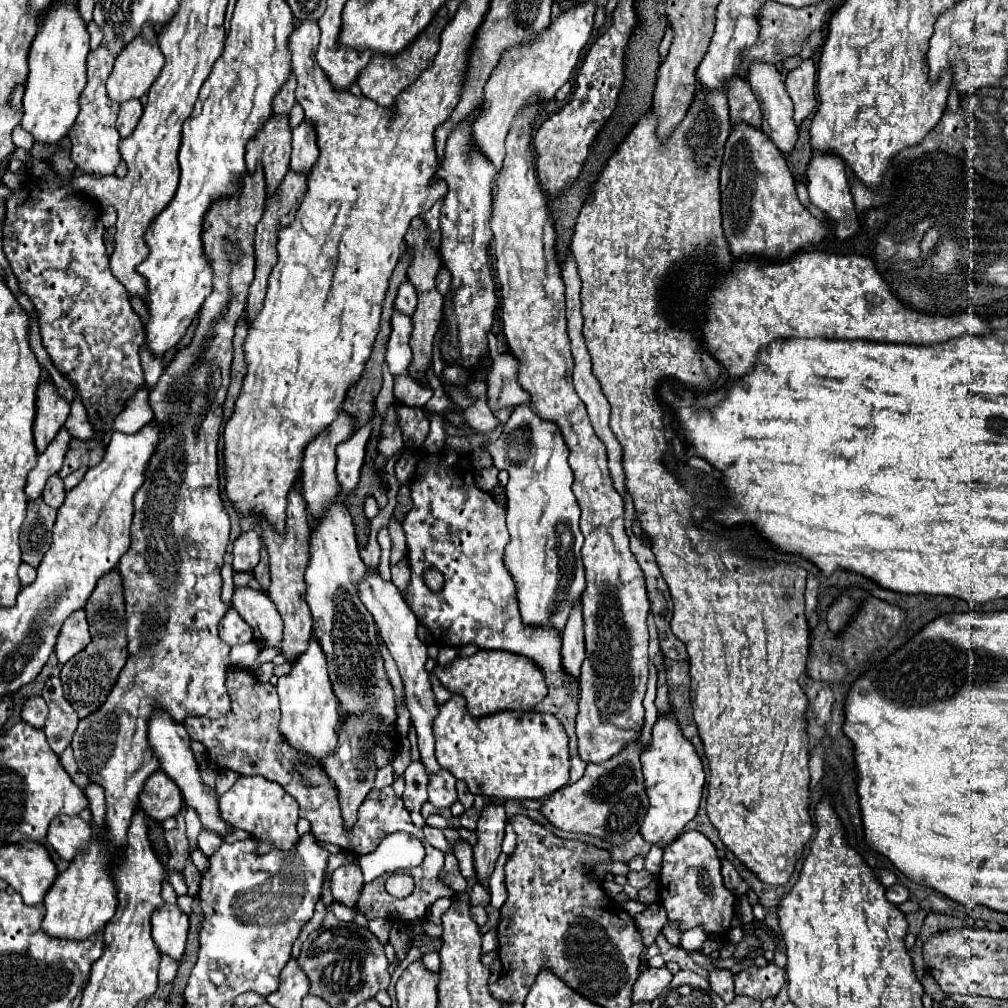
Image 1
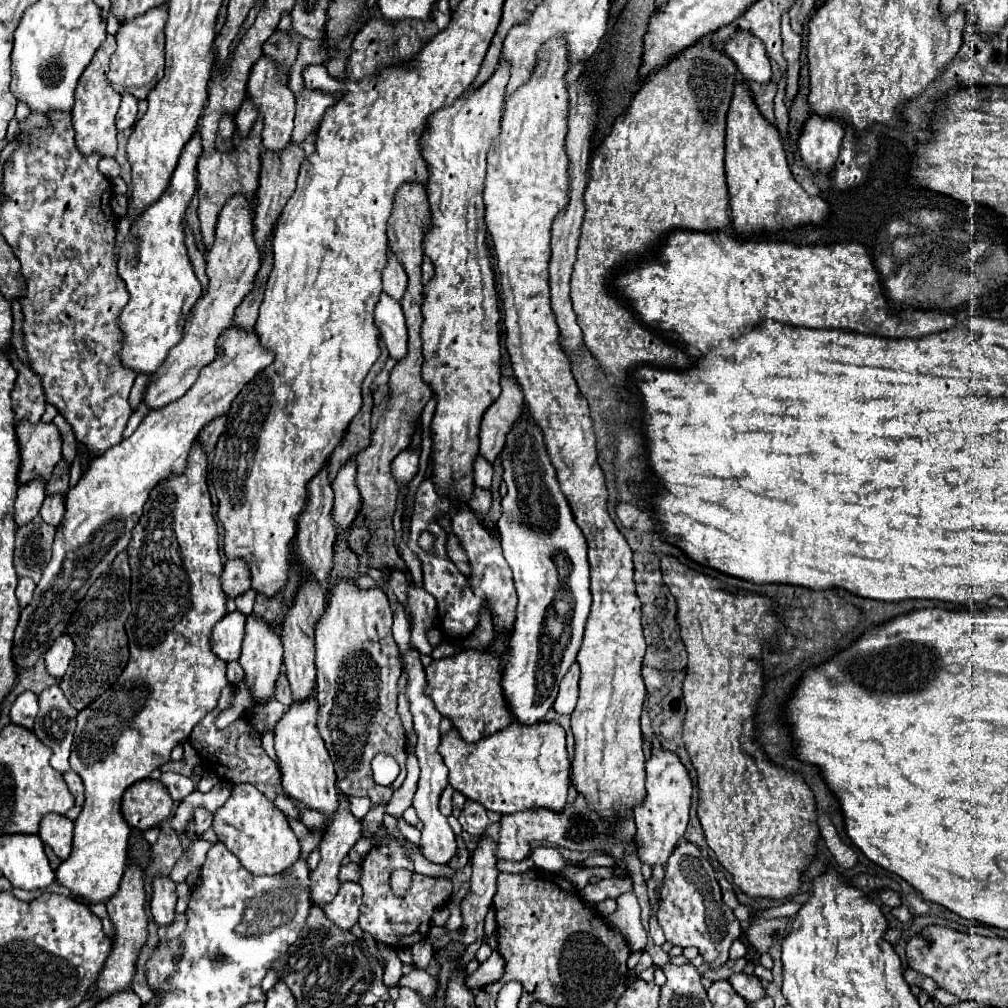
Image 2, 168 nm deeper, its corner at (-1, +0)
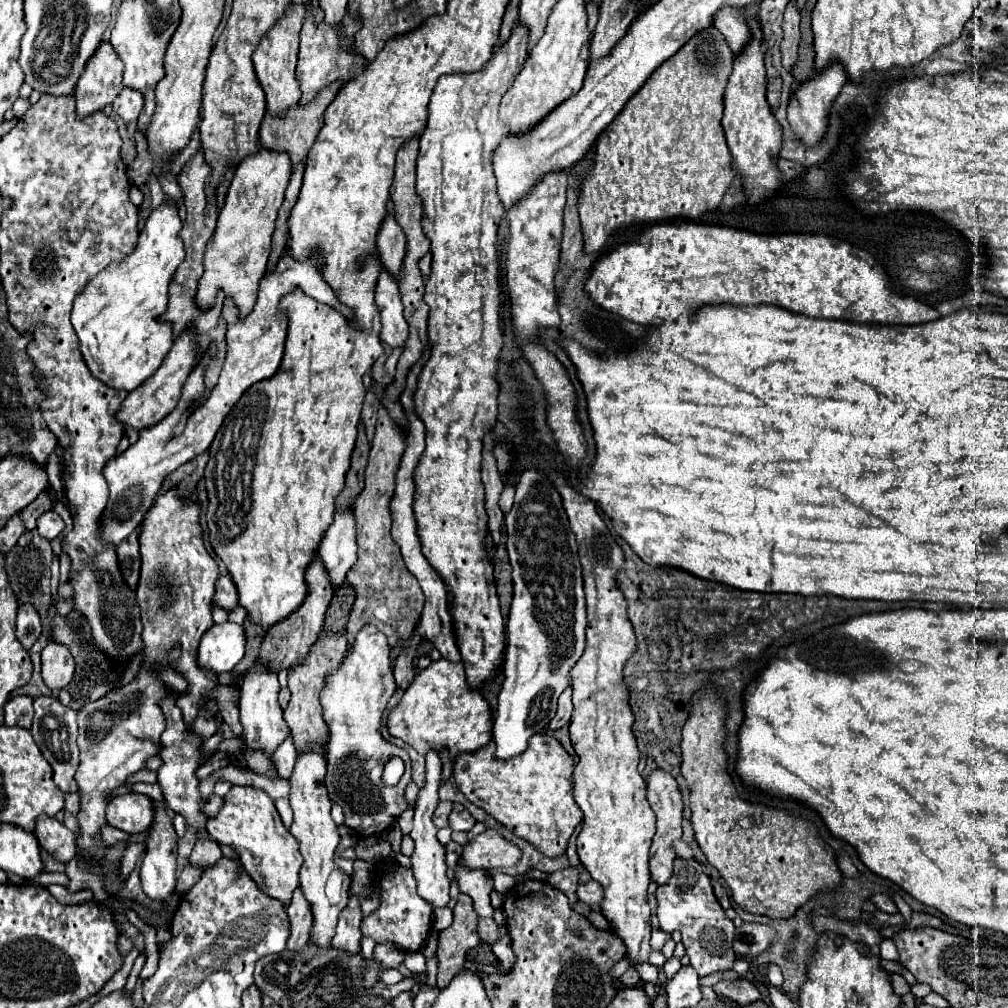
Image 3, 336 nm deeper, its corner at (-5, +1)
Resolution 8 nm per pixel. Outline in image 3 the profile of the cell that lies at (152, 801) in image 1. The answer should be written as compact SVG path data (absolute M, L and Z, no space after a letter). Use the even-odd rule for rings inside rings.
M142 793L118 795L108 803L106 819L126 833L144 833L154 821L154 799Z

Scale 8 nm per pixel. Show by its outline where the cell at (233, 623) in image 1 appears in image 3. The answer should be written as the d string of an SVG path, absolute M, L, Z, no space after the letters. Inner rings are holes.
M224 621L204 633L198 647L198 663L214 673L230 671L242 661L244 647L244 627L232 621Z

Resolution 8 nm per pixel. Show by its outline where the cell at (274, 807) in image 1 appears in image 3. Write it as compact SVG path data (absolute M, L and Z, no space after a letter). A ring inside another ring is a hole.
M232 787L224 797L224 807L214 819L208 819L208 833L218 843L230 845L246 873L266 887L266 893L282 903L290 903L292 891L300 885L298 871L302 865L296 837L284 827L272 797L256 787Z

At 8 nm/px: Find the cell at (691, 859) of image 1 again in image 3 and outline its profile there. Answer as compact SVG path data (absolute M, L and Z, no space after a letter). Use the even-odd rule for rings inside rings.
M674 859L674 873L670 881L660 885L656 889L658 897L658 921L660 929L666 933L680 931L682 933L682 943L686 947L686 955L690 957L690 965L696 969L700 977L716 973L716 971L726 971L732 969L732 963L736 959L736 953L732 949L732 939L734 939L734 923L732 919L726 917L726 911L718 903L712 881L704 873L702 865L696 859Z

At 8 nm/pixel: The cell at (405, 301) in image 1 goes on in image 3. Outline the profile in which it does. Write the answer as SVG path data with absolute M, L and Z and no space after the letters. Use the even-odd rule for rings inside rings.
M388 215L380 227L378 251L380 251L380 259L382 259L384 269L392 277L398 277L400 265L402 265L402 259L406 253L406 237L404 237L404 231L400 229L400 225L396 223L396 219L392 215Z

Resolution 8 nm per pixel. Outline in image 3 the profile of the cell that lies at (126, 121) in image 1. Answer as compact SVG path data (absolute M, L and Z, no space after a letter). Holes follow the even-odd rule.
M124 87L120 91L120 95L116 97L116 101L112 103L114 111L122 117L122 121L128 125L132 121L138 119L140 111L142 111L142 105L144 105L144 97L140 91L134 91L134 89L128 89Z

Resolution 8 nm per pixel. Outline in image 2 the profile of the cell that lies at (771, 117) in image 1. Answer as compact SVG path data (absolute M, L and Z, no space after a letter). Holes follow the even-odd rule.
M744 30L736 32L724 44L724 52L734 60L744 80L754 80L760 84L770 82L772 72L770 72L770 60L764 52L764 44L750 32Z

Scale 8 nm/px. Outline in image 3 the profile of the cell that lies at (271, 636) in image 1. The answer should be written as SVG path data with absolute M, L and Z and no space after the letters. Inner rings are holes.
M252 667L244 673L240 683L240 723L244 727L244 745L250 749L262 749L266 755L272 755L272 751L288 737L290 731L282 717L278 691L278 675L268 675L268 671L252 671Z

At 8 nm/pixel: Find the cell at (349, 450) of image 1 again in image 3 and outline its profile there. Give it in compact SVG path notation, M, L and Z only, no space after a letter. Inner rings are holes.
M344 507L334 513L334 521L324 533L324 541L318 549L334 589L344 583L348 569L356 563L356 549L356 521L352 507Z

